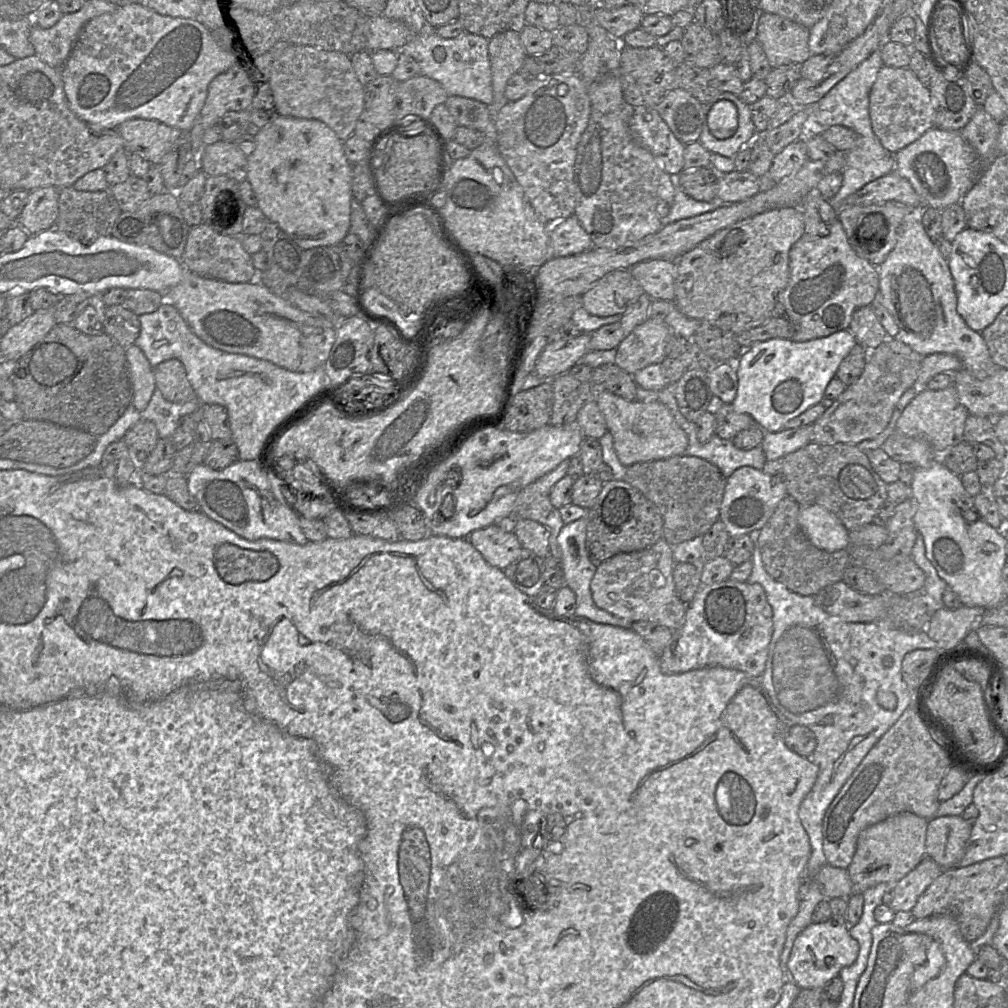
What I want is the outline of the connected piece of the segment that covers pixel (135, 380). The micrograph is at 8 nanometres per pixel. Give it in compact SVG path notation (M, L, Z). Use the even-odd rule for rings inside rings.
M134 344L126 348L129 376L133 387L132 405L142 412L148 405L156 388L153 367L140 348Z

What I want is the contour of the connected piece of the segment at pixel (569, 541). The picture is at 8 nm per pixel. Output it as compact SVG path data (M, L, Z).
M586 515L572 523L564 524L557 536L557 543L561 550L560 564L564 573L565 586L568 586L576 596L575 616L586 618L596 623L631 629L634 622L616 617L598 608L592 599L590 584L597 567L590 561L586 548Z

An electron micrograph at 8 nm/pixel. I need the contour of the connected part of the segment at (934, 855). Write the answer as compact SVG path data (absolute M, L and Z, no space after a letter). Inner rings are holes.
M962 816L930 819L926 834L926 856L943 869L958 867L971 835L972 824Z

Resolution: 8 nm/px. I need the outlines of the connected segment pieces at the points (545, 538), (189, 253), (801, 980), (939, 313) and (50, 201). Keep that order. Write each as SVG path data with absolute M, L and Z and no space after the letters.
M518 519L513 530L521 546L544 559L550 555L551 531L534 520Z
M204 222L190 228L181 262L186 270L201 277L229 283L255 281L258 275L251 255L244 249L239 236L221 234Z
M844 917L809 924L795 939L787 963L794 983L800 989L823 990L829 981L839 976L841 969L856 961L859 948L859 943L850 935Z
M918 216L902 225L899 239L885 261L878 266L880 301L899 327L897 337L924 357L935 353L957 356L963 369L978 379L993 375L1000 368L990 356L981 332L973 330L957 310L954 279L945 258L927 235Z
M40 187L29 191L27 203L16 220L29 235L53 228L58 216L60 188Z

